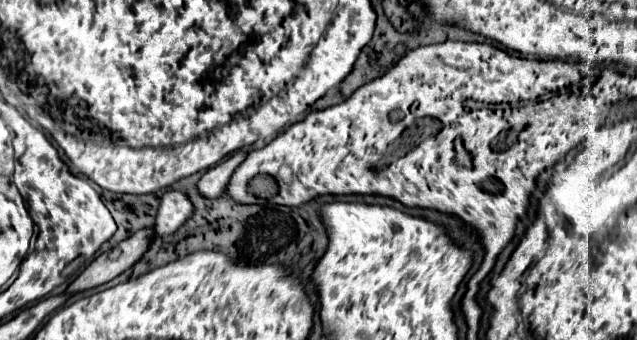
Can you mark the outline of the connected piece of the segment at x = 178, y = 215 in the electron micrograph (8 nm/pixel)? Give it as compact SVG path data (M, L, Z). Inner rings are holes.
M166 192L162 196L156 224L154 224L154 236L168 236L176 232L188 218L192 216L192 204L186 194L182 192Z

